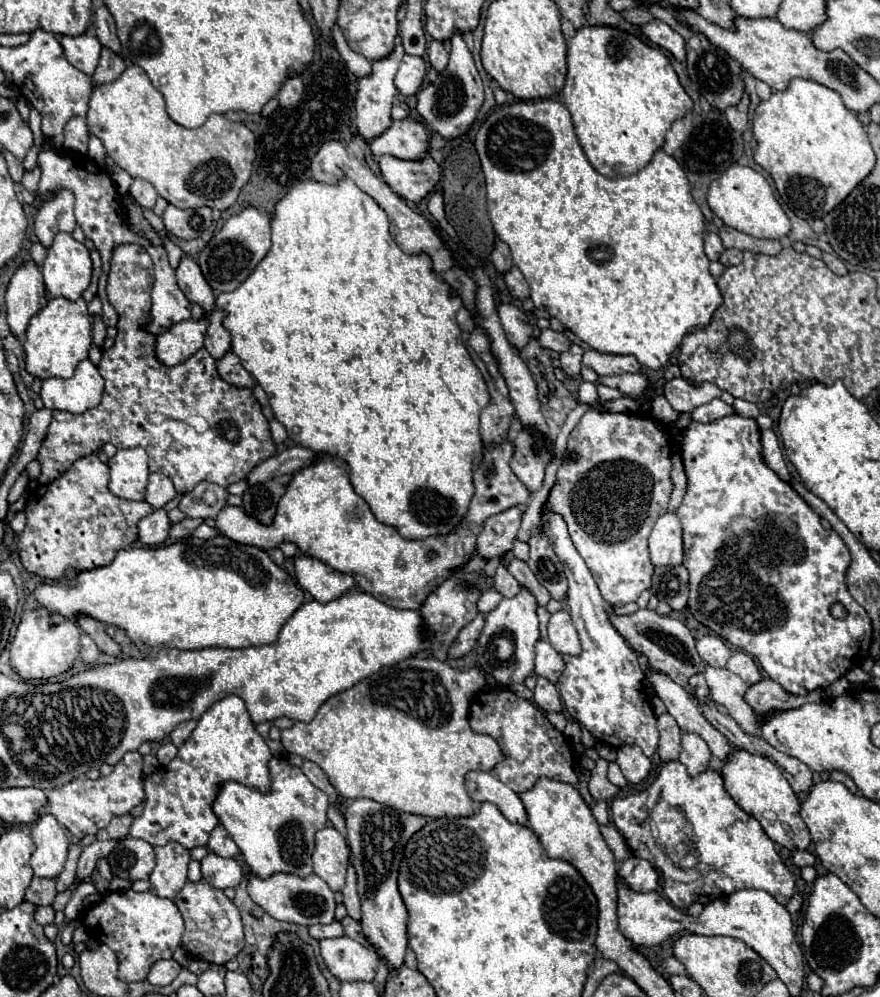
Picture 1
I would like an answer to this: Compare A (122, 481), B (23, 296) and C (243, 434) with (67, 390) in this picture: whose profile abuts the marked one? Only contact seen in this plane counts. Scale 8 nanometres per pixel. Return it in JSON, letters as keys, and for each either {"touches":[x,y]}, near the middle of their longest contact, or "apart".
{"A":"apart","B":"apart","C":{"touches":[92,407]}}

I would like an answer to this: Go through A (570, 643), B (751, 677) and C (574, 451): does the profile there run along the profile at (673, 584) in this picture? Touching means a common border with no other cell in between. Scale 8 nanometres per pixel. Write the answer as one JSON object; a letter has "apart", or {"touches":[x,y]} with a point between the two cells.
{"A":"apart","B":"apart","C":{"touches":[651,578]}}

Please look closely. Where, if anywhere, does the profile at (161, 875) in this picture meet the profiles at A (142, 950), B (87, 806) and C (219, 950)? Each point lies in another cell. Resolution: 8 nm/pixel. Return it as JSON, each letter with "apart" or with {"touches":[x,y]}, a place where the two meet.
{"A":{"touches":[159,895]},"B":"apart","C":{"touches":[179,890]}}

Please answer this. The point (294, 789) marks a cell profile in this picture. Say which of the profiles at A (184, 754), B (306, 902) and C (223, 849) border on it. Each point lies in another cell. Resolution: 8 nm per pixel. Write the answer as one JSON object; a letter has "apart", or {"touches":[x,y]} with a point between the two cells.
{"A":{"touches":[243,785]},"B":{"touches":[280,870]},"C":{"touches":[231,837]}}

